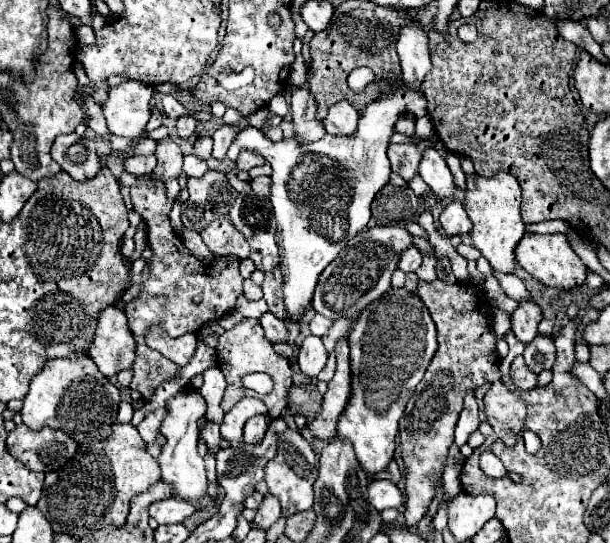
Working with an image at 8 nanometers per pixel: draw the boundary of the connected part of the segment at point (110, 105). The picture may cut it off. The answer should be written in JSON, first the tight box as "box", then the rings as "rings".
{"box":[102,81,154,141],"rings":[[[122,81],[120,85],[110,87],[102,107],[110,133],[132,141],[144,137],[150,119],[148,101],[152,99],[152,93],[154,89],[150,85],[140,85],[140,81]]]}

